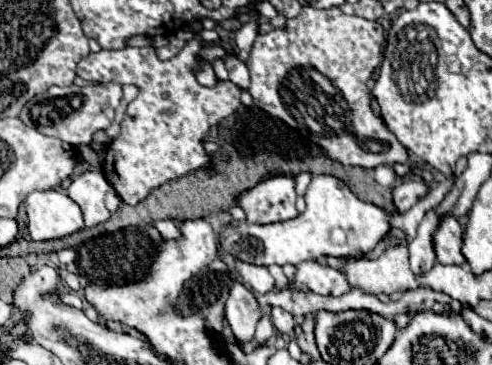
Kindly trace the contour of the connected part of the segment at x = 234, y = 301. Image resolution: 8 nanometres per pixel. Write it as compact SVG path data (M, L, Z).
M242 283L230 289L226 301L225 318L232 327L232 333L238 343L248 343L254 339L258 321L264 317L264 309L258 305L254 293Z

